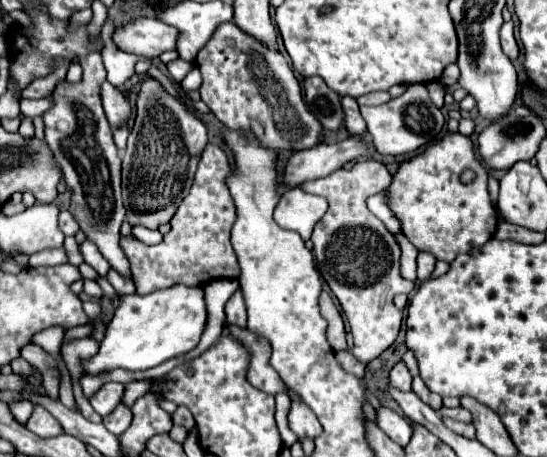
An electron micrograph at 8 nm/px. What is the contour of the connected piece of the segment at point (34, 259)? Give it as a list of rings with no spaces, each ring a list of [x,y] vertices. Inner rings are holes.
[[[64,247],[42,249],[42,251],[32,253],[28,257],[28,265],[60,265],[60,263],[66,263],[66,261],[68,261],[68,255],[66,255]]]

